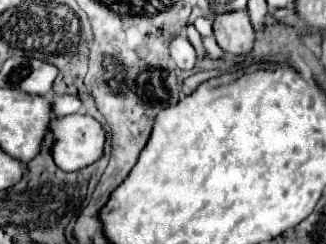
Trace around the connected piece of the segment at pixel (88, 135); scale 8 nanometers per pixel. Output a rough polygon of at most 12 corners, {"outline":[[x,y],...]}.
{"outline":[[87,114],[53,118],[51,154],[63,172],[103,154],[105,130]]}

